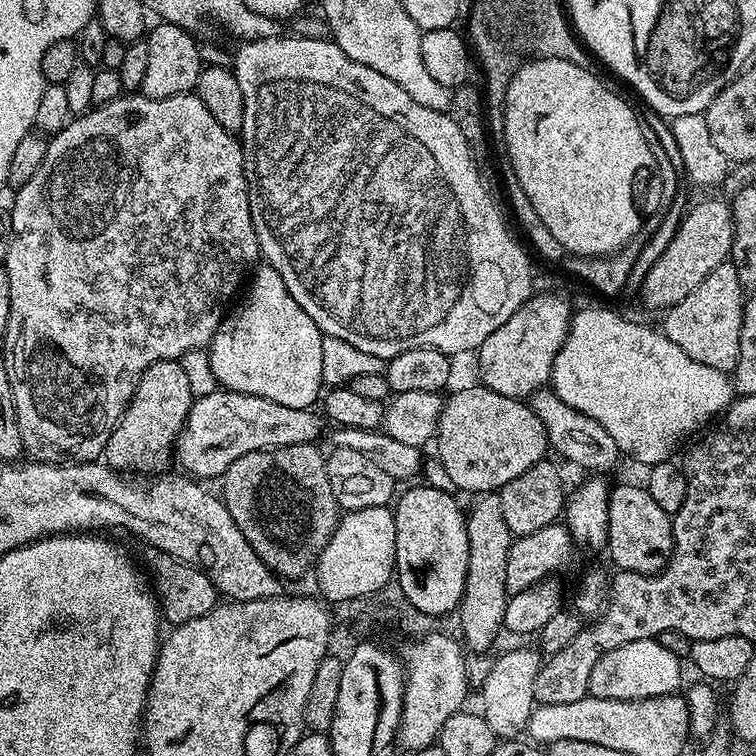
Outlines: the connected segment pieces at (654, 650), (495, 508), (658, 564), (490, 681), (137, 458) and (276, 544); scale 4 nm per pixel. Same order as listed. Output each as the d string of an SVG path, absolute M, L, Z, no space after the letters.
M659 639L626 642L626 646L618 646L594 665L590 673L588 695L607 700L641 700L651 696L661 695L663 684L676 684L680 680L681 657L670 654L666 646L662 646Z
M484 494L477 500L480 501L466 512L470 562L466 568L466 586L458 609L459 635L469 653L486 651L502 633L510 595L506 590L506 558L510 558L510 546L514 539L510 526L506 526L506 518L502 515L499 495Z
M620 484L609 491L607 552L622 572L655 576L668 565L672 556L672 516L650 498L647 487Z
M535 647L512 648L504 652L496 660L496 665L484 676L484 685L480 688L479 711L486 718L490 730L500 740L510 740L519 737L525 731L532 717L536 704L534 682L538 678L538 670L542 656Z
M180 360L154 362L154 366L142 374L132 401L106 442L103 459L108 467L121 474L163 473L167 469L164 467L173 463L176 440L184 428L188 411L192 409L193 399L190 381Z
M299 444L242 454L238 462L230 462L222 477L222 499L226 510L230 510L230 518L234 518L254 554L285 581L313 571L342 515L330 486L328 461L325 453L318 449L310 444Z

